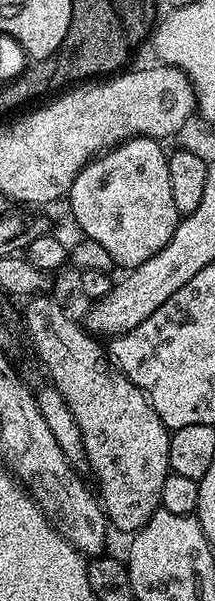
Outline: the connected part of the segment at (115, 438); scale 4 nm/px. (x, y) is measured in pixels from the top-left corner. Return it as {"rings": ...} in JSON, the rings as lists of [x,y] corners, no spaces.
{"rings":[[[35,295],[29,298],[25,305],[26,333],[30,336],[30,345],[50,372],[49,384],[58,389],[64,403],[71,409],[75,423],[79,425],[83,435],[86,464],[98,480],[96,493],[106,511],[106,520],[111,526],[134,534],[146,525],[148,519],[152,519],[152,515],[162,504],[160,491],[164,487],[164,479],[171,474],[168,459],[171,430],[167,422],[162,421],[160,415],[156,415],[142,389],[114,368],[107,350],[103,346],[101,349],[94,342],[97,340],[62,310],[60,302],[53,301],[50,295]]]}

